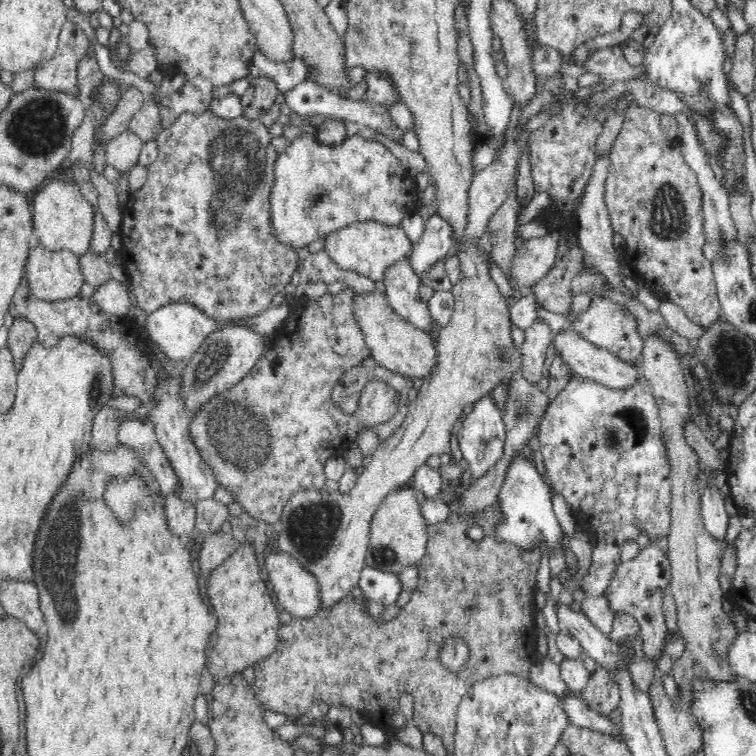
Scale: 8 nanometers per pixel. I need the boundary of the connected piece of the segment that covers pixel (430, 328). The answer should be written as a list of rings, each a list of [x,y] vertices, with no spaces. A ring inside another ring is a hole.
[[[408,259],[402,260],[386,272],[383,280],[386,297],[396,314],[410,322],[412,326],[434,335],[434,319],[430,316],[427,303],[419,296],[422,283],[409,262]]]

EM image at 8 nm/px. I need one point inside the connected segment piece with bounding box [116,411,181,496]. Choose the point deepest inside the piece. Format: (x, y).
(139, 434)

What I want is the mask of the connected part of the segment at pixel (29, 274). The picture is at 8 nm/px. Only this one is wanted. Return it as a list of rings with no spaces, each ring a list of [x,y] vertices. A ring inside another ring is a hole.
[[[39,245],[29,250],[25,276],[30,290],[45,301],[71,299],[86,283],[78,256],[66,250],[50,251]]]

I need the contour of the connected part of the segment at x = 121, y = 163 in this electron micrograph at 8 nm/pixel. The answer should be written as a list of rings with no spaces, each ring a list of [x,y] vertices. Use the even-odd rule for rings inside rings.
[[[130,128],[117,133],[106,144],[106,160],[120,172],[132,169],[138,164],[143,142]]]

